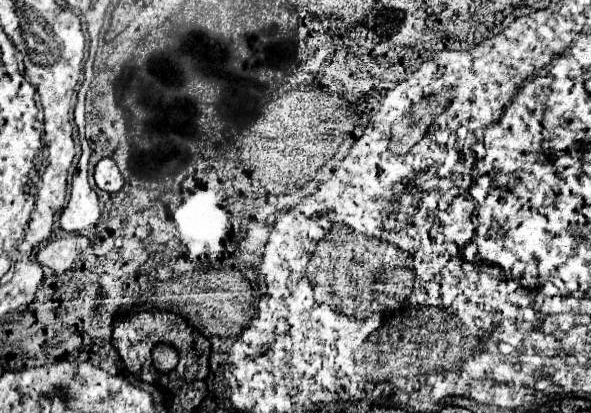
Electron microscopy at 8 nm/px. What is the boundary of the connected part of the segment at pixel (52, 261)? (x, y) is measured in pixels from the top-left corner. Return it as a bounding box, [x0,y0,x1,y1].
[38,235,90,273]

